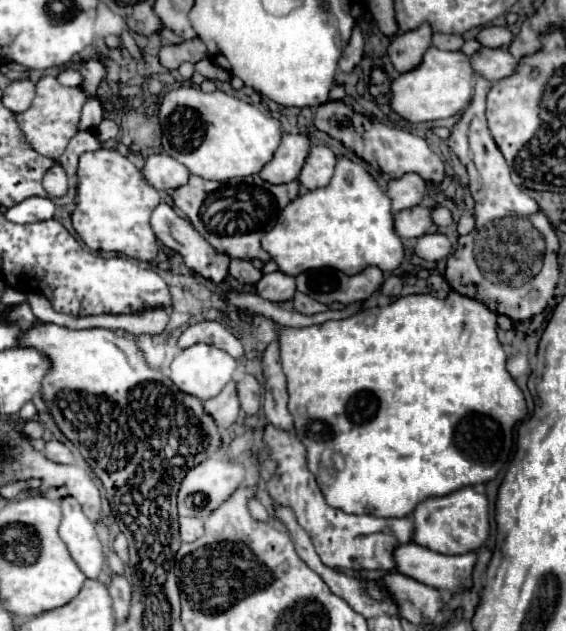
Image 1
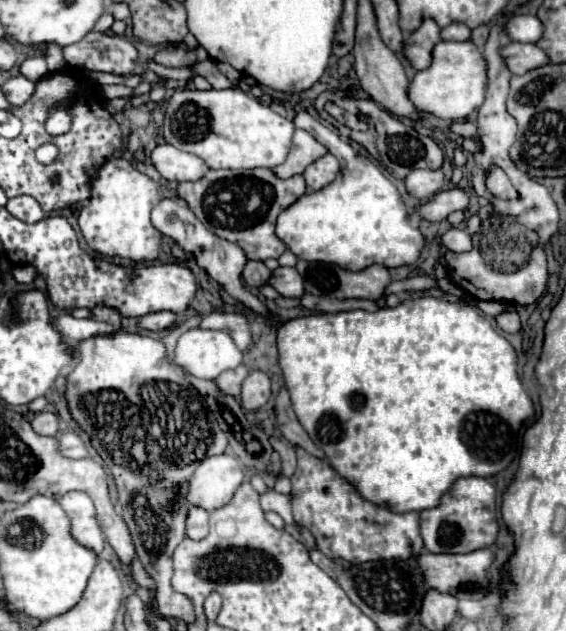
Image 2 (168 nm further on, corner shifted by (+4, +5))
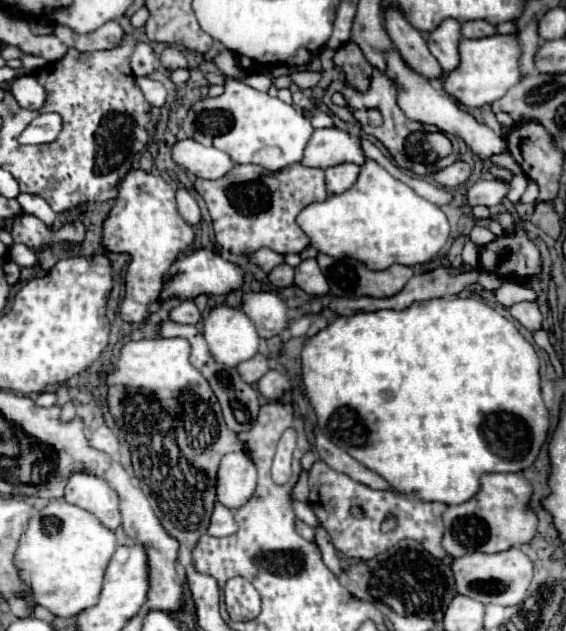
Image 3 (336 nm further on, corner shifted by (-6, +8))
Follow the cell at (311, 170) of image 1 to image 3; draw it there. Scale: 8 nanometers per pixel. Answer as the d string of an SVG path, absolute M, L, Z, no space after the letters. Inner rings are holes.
M339 164L339 166L327 168L325 174L327 174L327 192L329 194L341 194L341 192L349 190L357 182L359 166Z

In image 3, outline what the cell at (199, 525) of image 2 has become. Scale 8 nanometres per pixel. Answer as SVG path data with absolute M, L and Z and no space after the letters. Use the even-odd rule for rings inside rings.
M217 502L213 516L211 516L211 526L207 532L211 536L231 536L231 534L235 534L235 530L237 530L237 524L233 518L233 510L229 510Z

